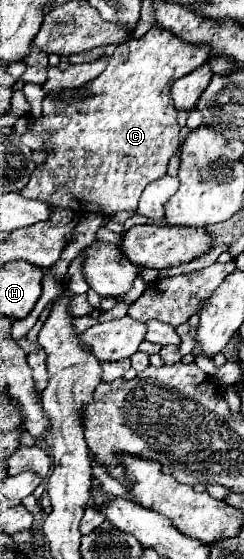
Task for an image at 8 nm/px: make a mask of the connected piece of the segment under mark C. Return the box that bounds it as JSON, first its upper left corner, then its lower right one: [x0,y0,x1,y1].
[22,28,208,216]

